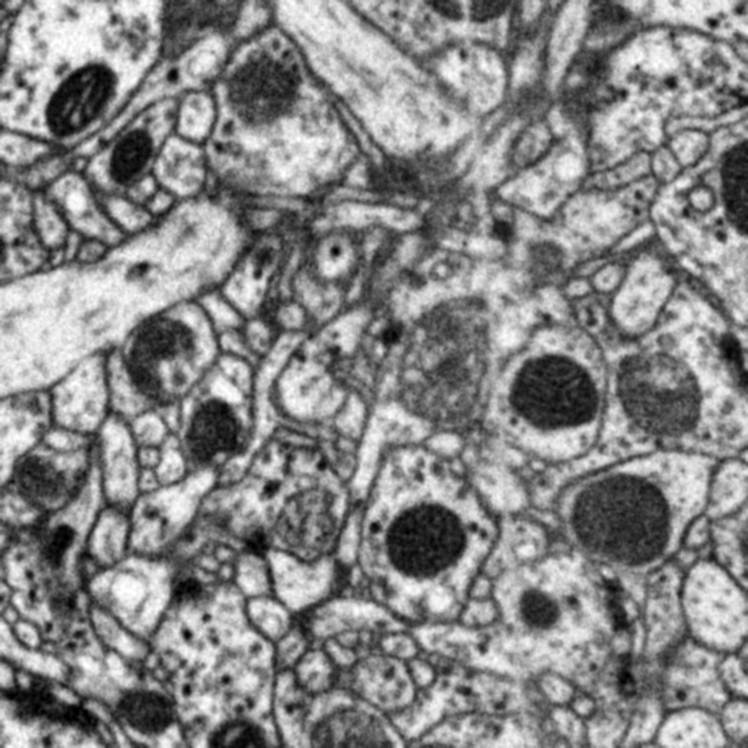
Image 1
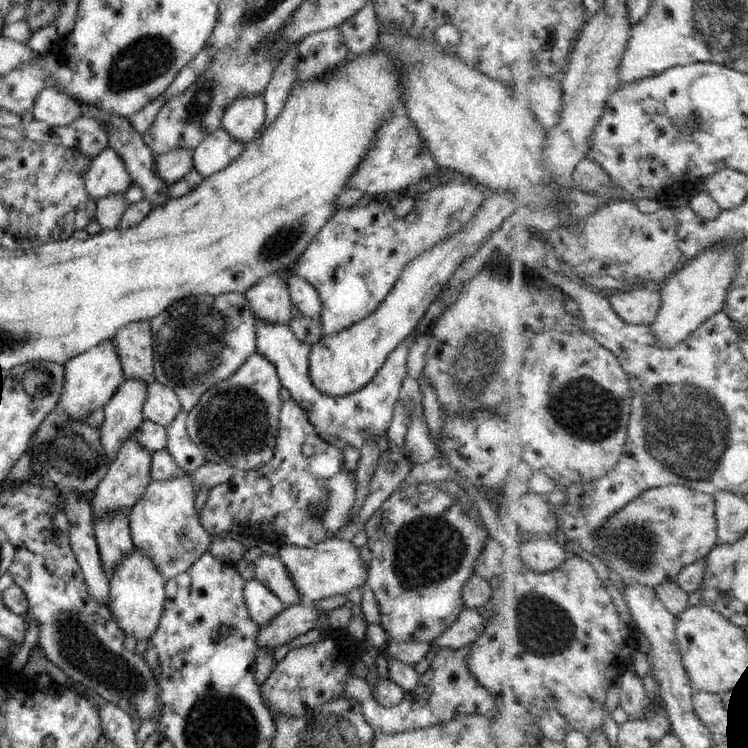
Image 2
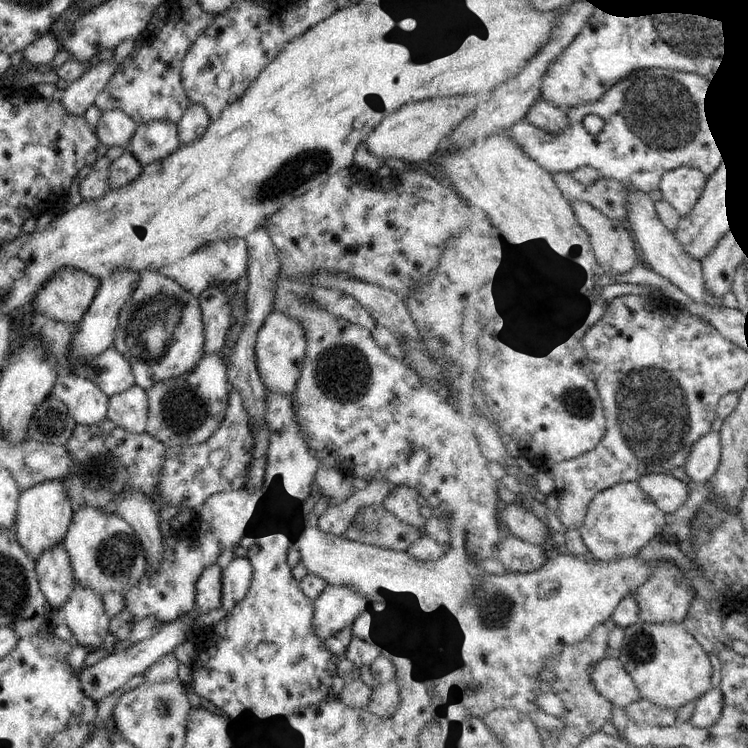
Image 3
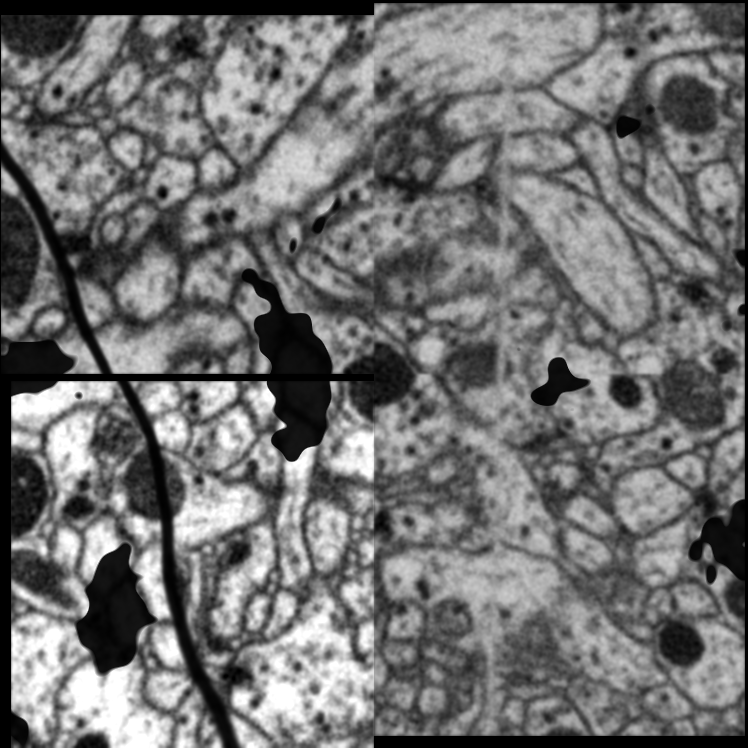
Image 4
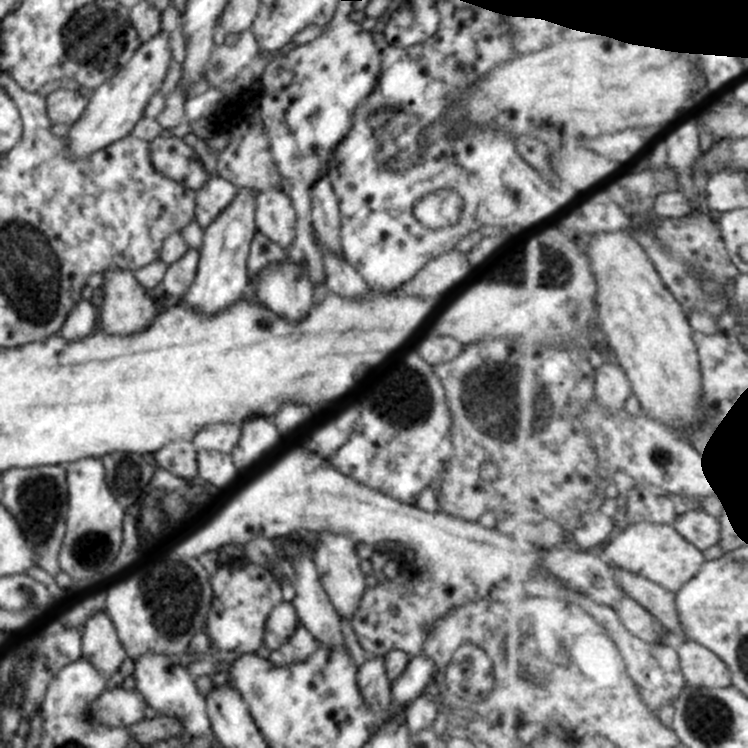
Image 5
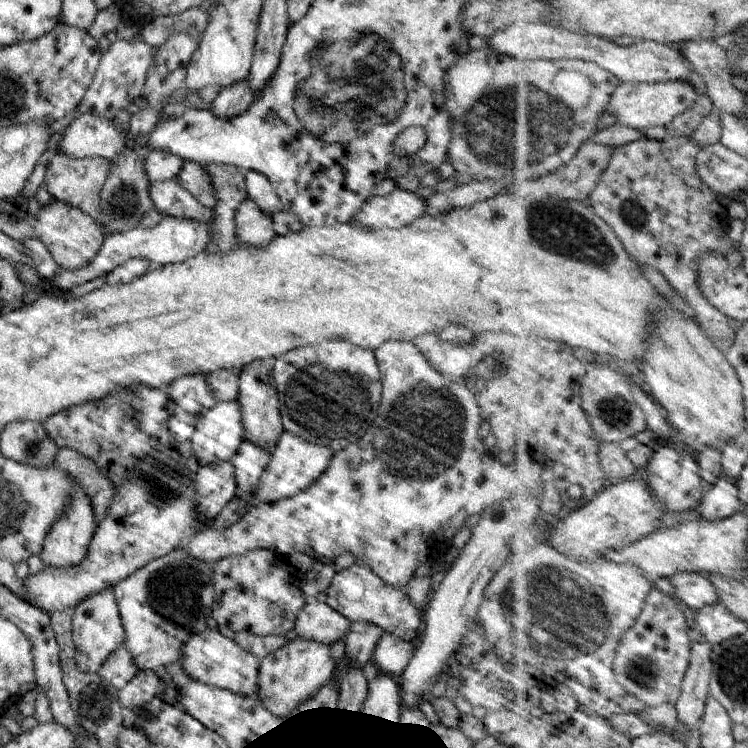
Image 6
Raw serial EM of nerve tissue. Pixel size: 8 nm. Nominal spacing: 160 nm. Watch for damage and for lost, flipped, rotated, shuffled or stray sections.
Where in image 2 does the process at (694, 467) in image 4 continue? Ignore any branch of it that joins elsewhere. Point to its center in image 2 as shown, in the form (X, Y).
(736, 516)

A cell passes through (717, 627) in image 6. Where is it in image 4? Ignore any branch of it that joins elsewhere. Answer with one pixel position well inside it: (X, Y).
(692, 600)

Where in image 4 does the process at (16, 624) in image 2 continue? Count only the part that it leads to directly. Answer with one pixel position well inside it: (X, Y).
(17, 677)

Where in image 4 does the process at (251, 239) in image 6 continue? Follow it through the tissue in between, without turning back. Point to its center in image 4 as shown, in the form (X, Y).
(216, 171)

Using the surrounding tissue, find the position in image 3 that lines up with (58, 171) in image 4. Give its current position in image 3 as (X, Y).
(39, 140)

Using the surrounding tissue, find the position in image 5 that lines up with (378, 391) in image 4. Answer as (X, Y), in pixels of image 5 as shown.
(401, 421)

